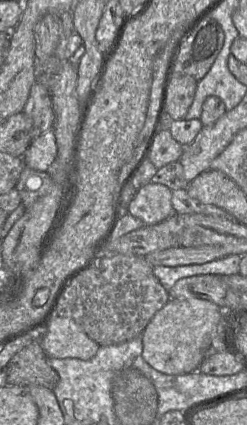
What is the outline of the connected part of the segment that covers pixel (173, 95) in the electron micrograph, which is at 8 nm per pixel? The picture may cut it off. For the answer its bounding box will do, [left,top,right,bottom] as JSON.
[165,71,198,120]

